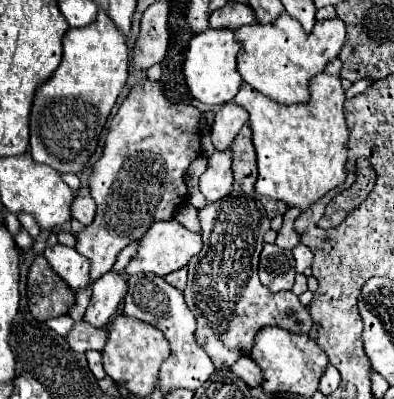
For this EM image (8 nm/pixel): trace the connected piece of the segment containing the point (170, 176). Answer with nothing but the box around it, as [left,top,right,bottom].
[69,78,201,328]

